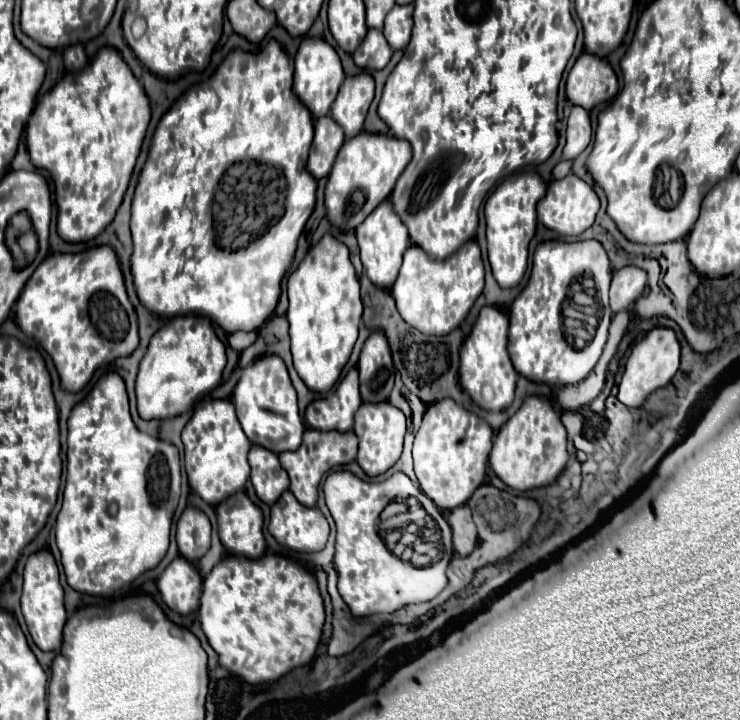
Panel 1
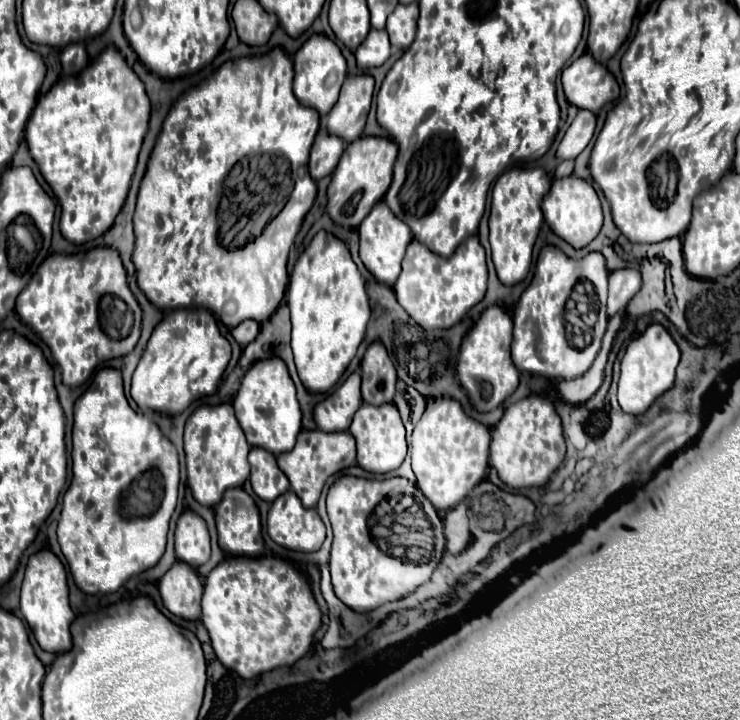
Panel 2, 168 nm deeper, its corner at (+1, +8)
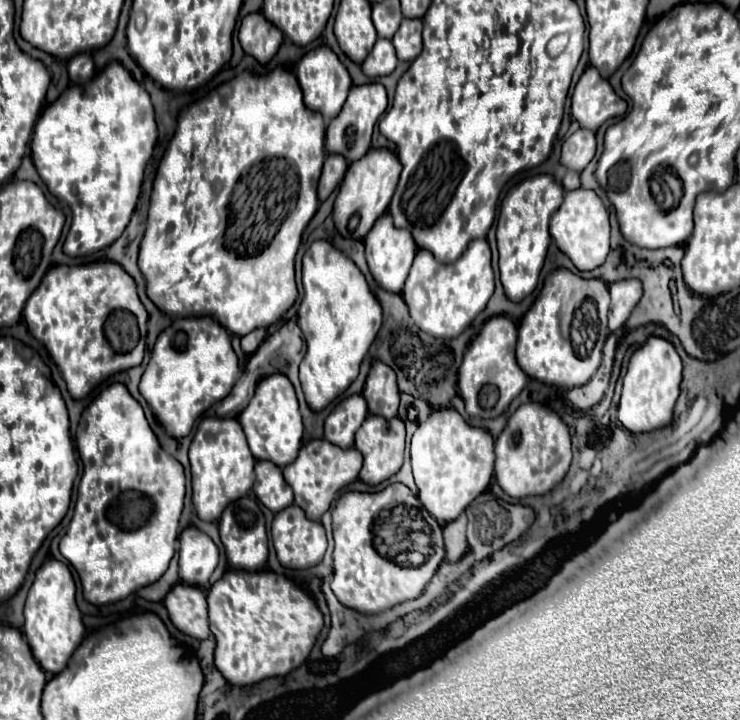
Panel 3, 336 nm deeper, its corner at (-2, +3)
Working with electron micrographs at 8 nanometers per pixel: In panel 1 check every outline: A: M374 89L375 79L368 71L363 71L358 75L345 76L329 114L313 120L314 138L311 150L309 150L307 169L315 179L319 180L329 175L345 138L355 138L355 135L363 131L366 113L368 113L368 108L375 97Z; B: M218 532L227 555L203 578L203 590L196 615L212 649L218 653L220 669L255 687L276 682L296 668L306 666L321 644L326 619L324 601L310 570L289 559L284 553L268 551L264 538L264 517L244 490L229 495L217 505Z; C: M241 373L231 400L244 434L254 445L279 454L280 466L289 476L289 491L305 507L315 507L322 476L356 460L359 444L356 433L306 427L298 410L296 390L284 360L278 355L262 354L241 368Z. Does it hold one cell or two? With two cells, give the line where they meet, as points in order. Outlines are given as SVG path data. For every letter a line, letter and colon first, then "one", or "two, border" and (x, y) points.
A: two, border (329, 113), (343, 131), (345, 137)
B: two, border (267, 551), (255, 558), (241, 554), (227, 554)
C: two, border (306, 427), (297, 447), (293, 450), (283, 450), (279, 454)

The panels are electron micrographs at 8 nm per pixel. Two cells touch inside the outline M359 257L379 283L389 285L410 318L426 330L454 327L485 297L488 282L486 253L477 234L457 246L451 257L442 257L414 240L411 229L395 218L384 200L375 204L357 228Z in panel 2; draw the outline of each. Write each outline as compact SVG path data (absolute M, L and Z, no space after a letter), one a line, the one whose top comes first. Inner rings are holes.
M384 200L375 204L369 215L363 219L357 228L358 237L360 238L359 257L363 265L369 270L379 283L394 287L399 274L402 271L402 262L407 250L407 246L414 240L411 229L402 219L395 218L391 208L388 207Z
M475 234L461 242L451 257L442 257L420 241L412 240L403 258L401 274L392 288L410 318L426 330L447 329L464 320L487 291L488 269L483 248Z

